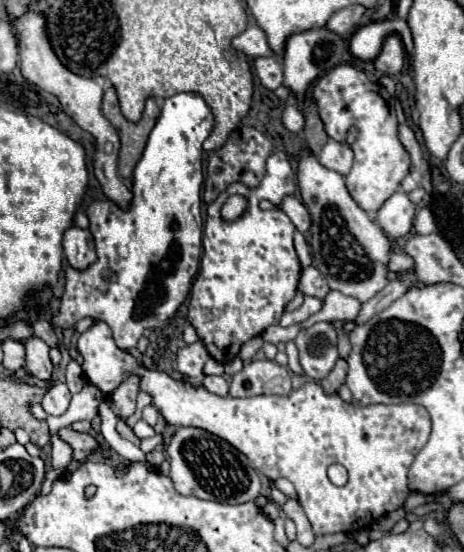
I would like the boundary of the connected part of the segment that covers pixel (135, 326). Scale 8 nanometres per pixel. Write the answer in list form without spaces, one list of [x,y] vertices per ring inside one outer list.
[[[176,93],[168,99],[162,101],[162,109],[160,109],[160,117],[148,137],[146,149],[142,153],[142,159],[138,161],[134,175],[132,175],[132,201],[128,205],[128,209],[120,209],[114,201],[94,201],[88,207],[88,217],[90,217],[90,233],[94,235],[96,241],[96,253],[98,253],[98,261],[92,263],[86,271],[76,271],[72,267],[66,269],[66,291],[60,303],[60,311],[58,315],[54,315],[54,325],[60,327],[60,315],[94,315],[96,319],[104,321],[114,335],[114,341],[120,349],[132,349],[136,347],[136,341],[142,337],[144,329],[154,329],[156,333],[162,333],[162,329],[174,319],[174,315],[178,313],[180,305],[184,303],[184,299],[190,295],[190,287],[192,281],[200,269],[200,255],[202,255],[202,185],[204,185],[204,171],[202,171],[202,143],[206,141],[206,137],[212,133],[214,129],[214,115],[210,111],[210,107],[206,105],[206,101],[202,99],[202,95],[198,93]]]

